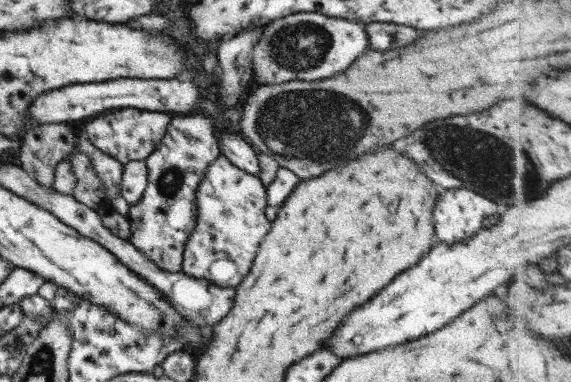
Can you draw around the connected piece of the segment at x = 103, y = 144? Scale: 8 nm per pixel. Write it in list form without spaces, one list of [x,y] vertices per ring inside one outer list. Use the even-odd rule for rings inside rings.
[[[122,108],[104,112],[81,128],[94,148],[124,165],[132,160],[143,161],[164,136],[170,119],[169,115],[160,111]]]

